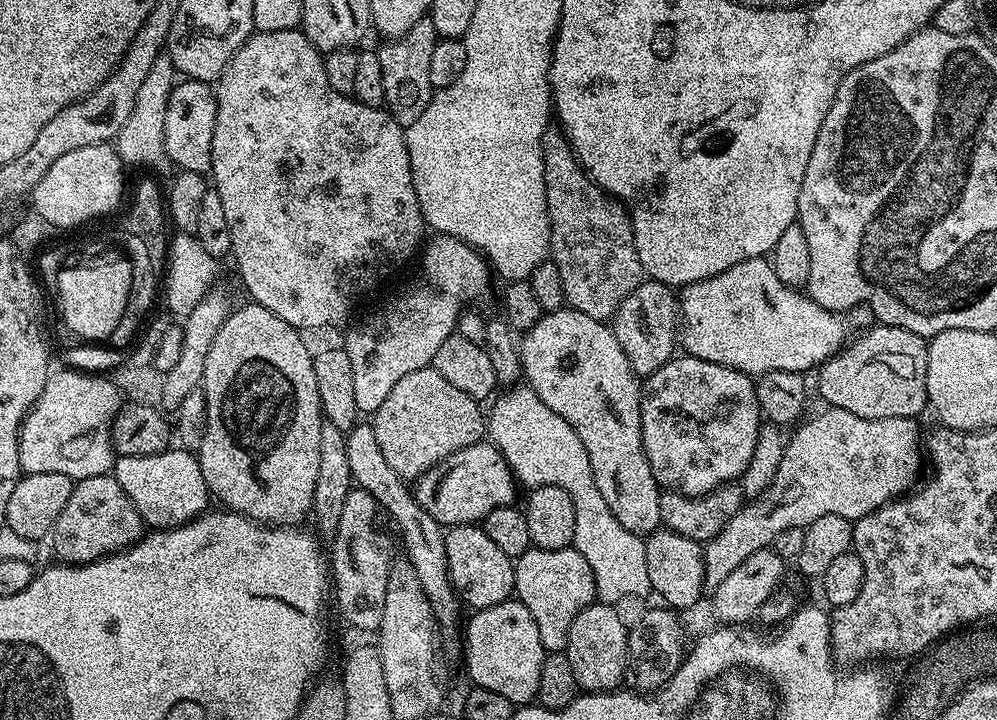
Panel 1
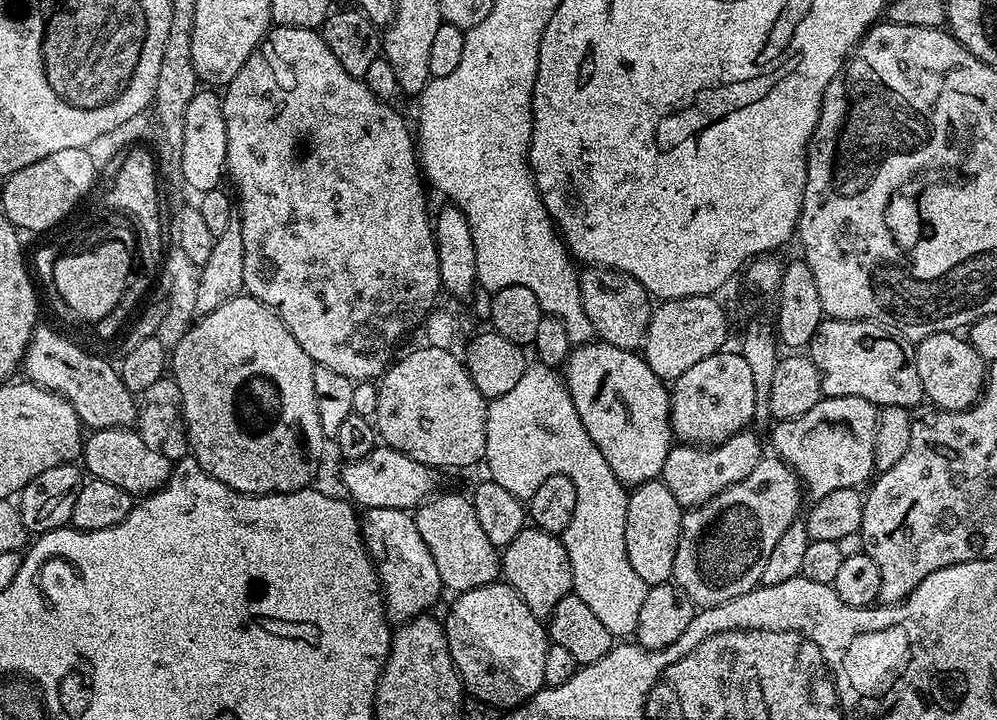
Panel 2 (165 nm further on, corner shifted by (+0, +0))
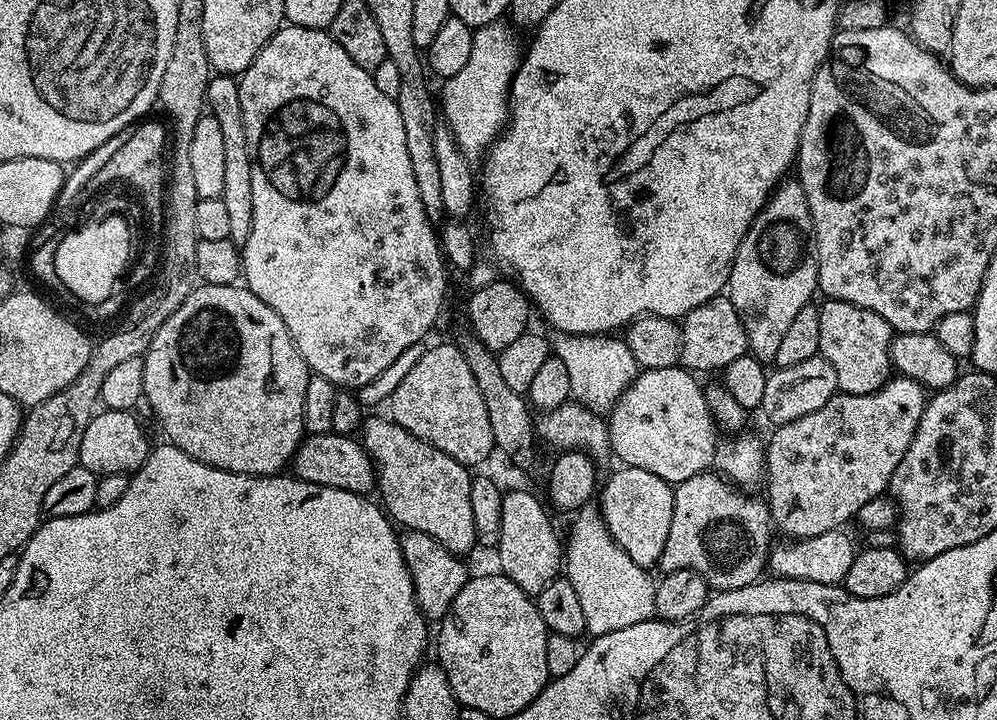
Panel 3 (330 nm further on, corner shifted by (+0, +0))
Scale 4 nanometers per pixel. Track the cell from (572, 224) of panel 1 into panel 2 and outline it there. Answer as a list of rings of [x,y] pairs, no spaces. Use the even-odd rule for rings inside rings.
[[[588,266],[579,273],[582,306],[590,318],[593,333],[603,343],[636,352],[643,345],[644,335],[654,311],[653,297],[640,285],[640,280],[616,268]]]

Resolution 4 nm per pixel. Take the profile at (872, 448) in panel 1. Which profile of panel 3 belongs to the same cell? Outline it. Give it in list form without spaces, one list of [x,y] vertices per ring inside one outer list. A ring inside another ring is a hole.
[[[712,470],[675,485],[674,518],[670,518],[670,535],[662,550],[659,571],[689,568],[702,574],[709,589],[716,592],[757,583],[765,575],[768,546],[774,537],[772,513],[763,499],[755,500],[740,492],[731,480]]]

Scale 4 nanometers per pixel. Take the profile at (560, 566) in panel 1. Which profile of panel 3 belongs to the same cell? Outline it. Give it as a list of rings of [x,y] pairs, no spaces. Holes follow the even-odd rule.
[[[516,488],[513,492],[510,490],[504,492],[504,497],[502,498],[502,534],[500,535],[500,541],[496,544],[494,549],[495,555],[500,555],[500,568],[499,571],[503,573],[503,575],[508,576],[510,578],[510,582],[514,582],[514,586],[518,586],[523,592],[527,592],[529,596],[535,598],[538,593],[542,590],[546,590],[546,586],[550,586],[550,582],[552,580],[557,579],[561,575],[562,572],[562,561],[565,559],[566,552],[562,547],[562,536],[556,533],[556,528],[552,525],[552,520],[548,517],[548,512],[544,509],[544,504],[539,500],[538,497],[535,496],[532,492],[527,492],[524,488]]]

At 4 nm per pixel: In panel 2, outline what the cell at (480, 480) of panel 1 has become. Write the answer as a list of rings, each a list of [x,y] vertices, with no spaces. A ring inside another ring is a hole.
[[[377,446],[370,454],[347,461],[341,470],[341,478],[351,503],[364,510],[415,510],[441,487],[440,476],[437,469],[422,462],[414,462],[414,458],[387,446]]]

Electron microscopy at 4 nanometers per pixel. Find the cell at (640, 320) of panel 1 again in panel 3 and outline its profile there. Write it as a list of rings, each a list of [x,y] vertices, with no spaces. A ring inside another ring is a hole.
[[[727,295],[715,296],[710,302],[690,310],[683,317],[680,330],[680,364],[683,367],[697,373],[719,373],[728,368],[734,358],[742,358],[747,352],[746,326],[742,326],[742,318],[738,318],[738,310],[734,310]]]

